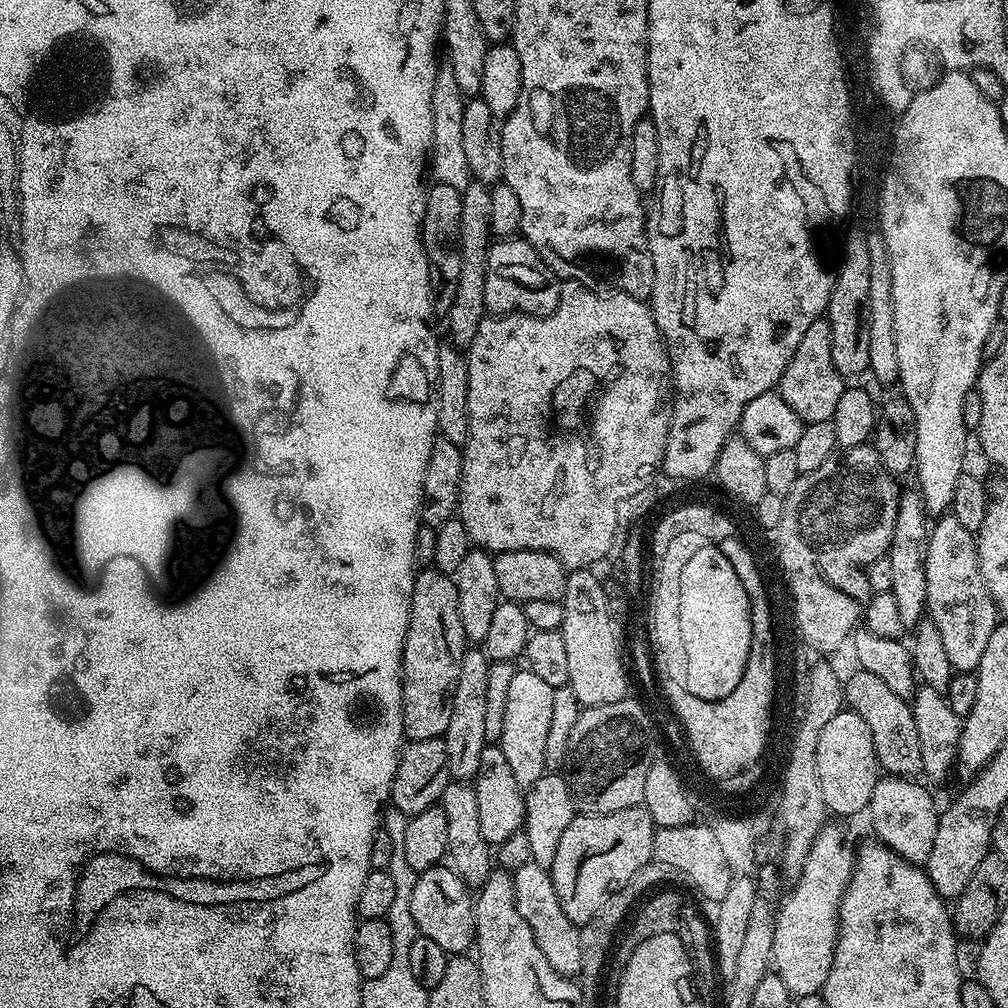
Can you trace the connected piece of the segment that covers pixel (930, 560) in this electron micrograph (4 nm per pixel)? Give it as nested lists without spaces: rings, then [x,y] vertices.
[[[945,514],[931,525],[926,546],[926,616],[938,628],[956,672],[975,672],[998,623],[996,604],[978,566],[976,537]]]

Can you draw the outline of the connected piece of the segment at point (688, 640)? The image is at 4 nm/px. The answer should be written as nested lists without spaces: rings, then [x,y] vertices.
[[[715,544],[708,552],[696,552],[692,564],[684,572],[684,596],[682,597],[682,619],[684,619],[684,644],[688,644],[688,669],[682,674],[682,683],[690,694],[703,700],[721,700],[738,686],[746,670],[752,641],[752,609],[748,606],[748,595],[734,574],[734,566],[726,562],[726,554]]]

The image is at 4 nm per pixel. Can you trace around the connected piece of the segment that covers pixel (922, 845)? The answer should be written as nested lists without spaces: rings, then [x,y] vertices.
[[[884,774],[874,786],[874,794],[870,794],[870,802],[866,809],[866,817],[876,831],[875,839],[884,844],[894,854],[912,864],[923,865],[930,858],[934,836],[937,833],[940,812],[936,808],[936,800],[915,779],[895,774]]]

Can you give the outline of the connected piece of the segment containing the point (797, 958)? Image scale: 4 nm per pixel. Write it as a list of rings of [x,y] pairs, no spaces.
[[[836,822],[825,823],[820,833],[810,846],[810,854],[806,854],[805,866],[801,876],[795,877],[792,892],[783,897],[784,900],[775,909],[775,924],[773,926],[773,954],[771,967],[775,975],[782,978],[786,990],[793,997],[823,993],[824,983],[830,974],[830,966],[834,962],[836,935],[840,929],[840,899],[852,877],[854,863],[853,845],[848,845],[848,836],[839,828]]]

